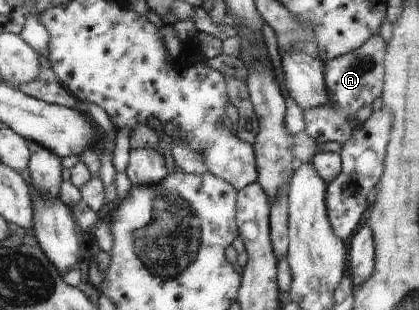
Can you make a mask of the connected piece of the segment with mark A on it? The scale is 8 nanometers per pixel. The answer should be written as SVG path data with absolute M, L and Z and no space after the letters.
M374 34L360 49L324 60L324 84L328 102L306 108L302 112L305 132L310 138L320 144L335 141L341 145L351 138L355 132L352 130L352 120L357 120L358 110L362 106L370 106L383 93L387 46L388 42L381 34Z

